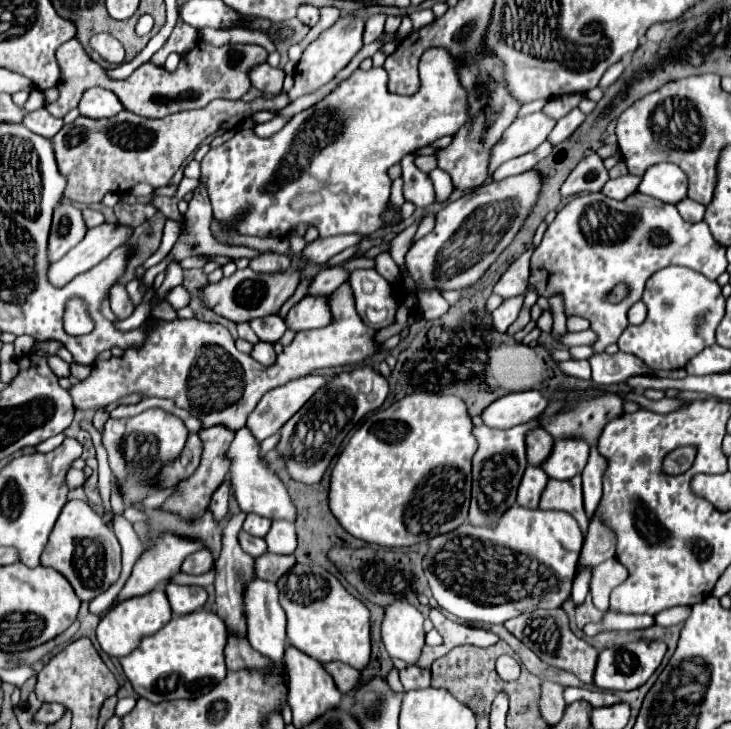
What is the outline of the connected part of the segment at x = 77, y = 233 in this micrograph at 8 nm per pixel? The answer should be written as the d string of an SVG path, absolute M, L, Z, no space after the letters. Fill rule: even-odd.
M61 202L55 208L51 236L49 236L51 262L65 256L73 246L77 246L85 238L85 234L87 234L87 226L81 216L81 208L69 202Z

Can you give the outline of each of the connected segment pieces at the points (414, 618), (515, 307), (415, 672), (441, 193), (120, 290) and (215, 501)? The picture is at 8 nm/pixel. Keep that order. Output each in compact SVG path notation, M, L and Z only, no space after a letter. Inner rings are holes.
M391 602L385 608L381 638L391 658L401 658L407 664L415 664L425 644L423 616L409 602Z
M525 294L517 296L517 298L509 298L493 312L493 322L495 322L495 328L499 328L499 332L505 332L509 328L509 324L517 318L517 314L523 306L523 300L525 300Z
M407 666L405 670L399 672L403 688L409 690L419 690L419 688L429 688L429 670L421 670L417 666Z
M435 168L433 172L429 172L431 178L433 178L433 184L435 184L435 202L437 204L443 204L449 200L449 196L453 194L453 182L451 182L451 176L439 168Z
M115 284L115 288L111 290L111 310L115 312L115 316L119 320L125 320L133 314L135 310L135 304L131 302L127 290L125 290L125 284Z
M229 482L221 484L221 486L217 488L217 492L213 494L213 498L211 498L209 510L211 510L213 518L215 518L215 522L223 522L223 518L227 516L227 512L229 512L227 498L229 498Z

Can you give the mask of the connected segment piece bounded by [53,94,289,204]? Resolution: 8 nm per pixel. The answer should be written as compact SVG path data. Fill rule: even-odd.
M281 94L273 100L257 98L253 102L213 100L207 108L169 114L159 120L143 118L129 110L121 110L117 116L103 120L79 116L73 124L65 124L53 138L57 168L67 178L65 198L81 204L95 204L101 202L107 192L123 194L139 182L147 182L153 188L167 186L185 158L191 156L207 136L217 134L221 128L223 132L237 130L247 116L263 108L277 114L287 104L287 94Z

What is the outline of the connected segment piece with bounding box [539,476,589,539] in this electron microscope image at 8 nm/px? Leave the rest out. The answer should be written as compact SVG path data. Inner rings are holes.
M575 476L571 480L559 482L559 480L549 480L547 488L541 494L539 502L541 510L561 510L569 512L579 526L583 528L584 539L587 535L587 524L589 518L583 512L583 494L581 494L581 476Z

